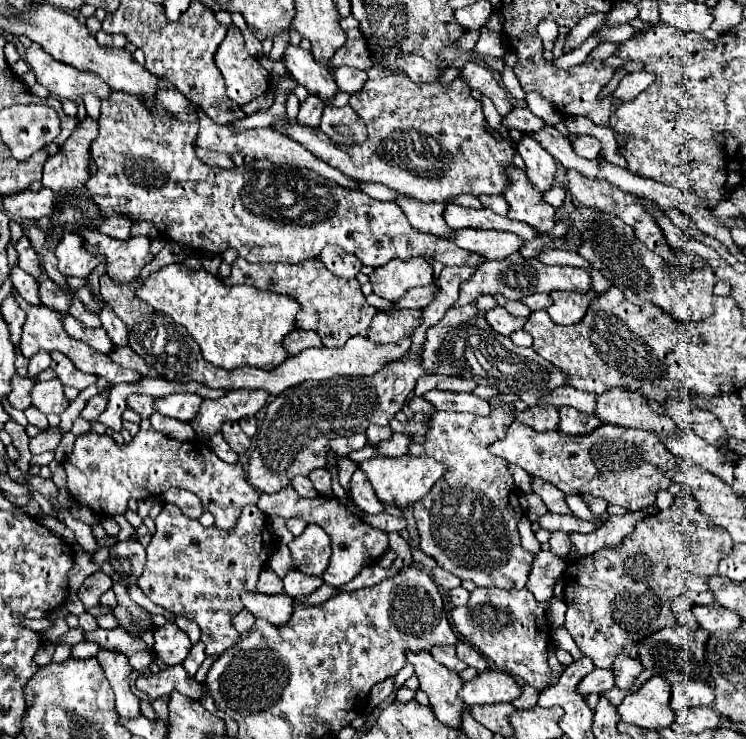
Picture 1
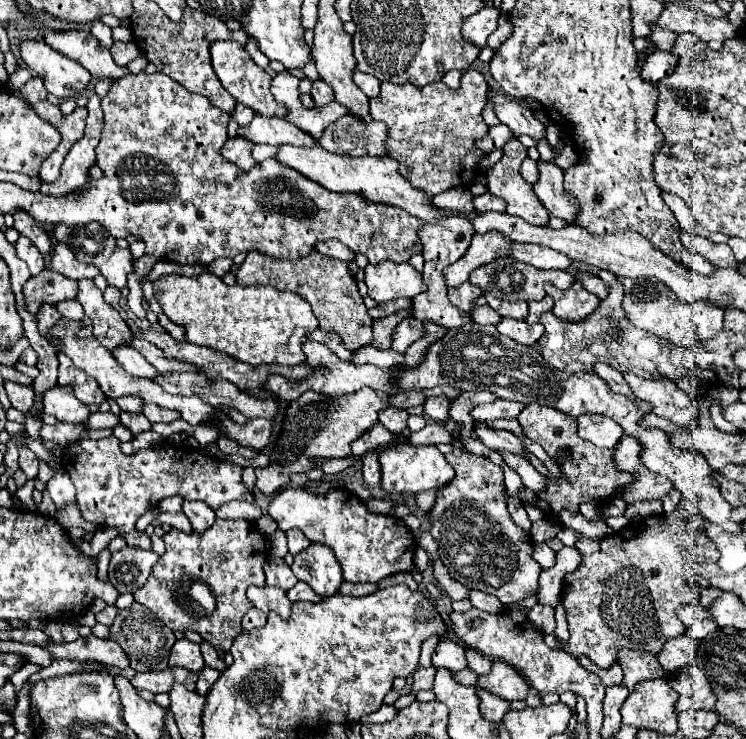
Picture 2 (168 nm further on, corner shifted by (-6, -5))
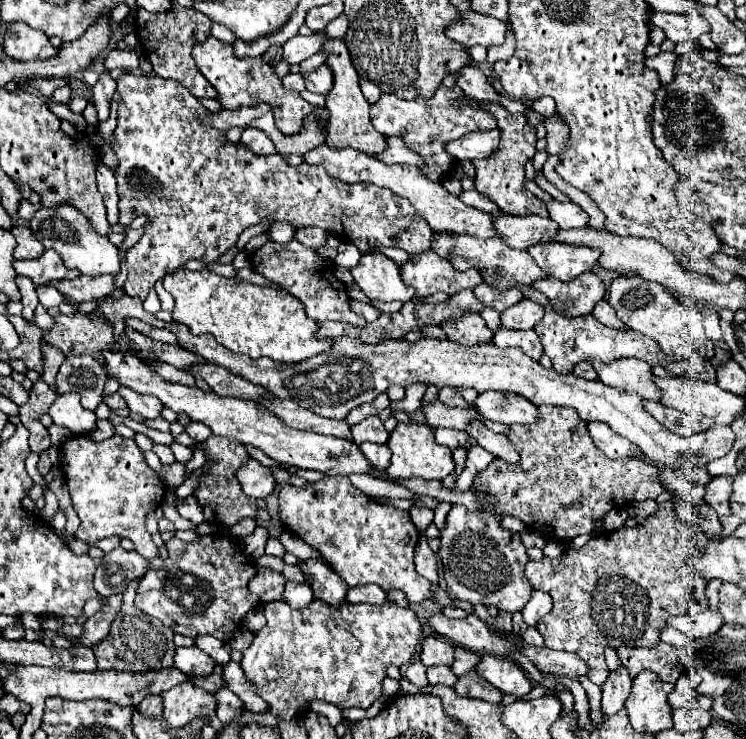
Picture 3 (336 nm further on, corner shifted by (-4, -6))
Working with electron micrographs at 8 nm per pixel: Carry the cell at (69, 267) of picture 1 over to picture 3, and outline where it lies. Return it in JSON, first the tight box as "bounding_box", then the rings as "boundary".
{"bounding_box":[14,250,80,286],"boundary":[[[44,250],[44,254],[38,260],[16,260],[14,268],[16,268],[16,274],[30,276],[36,282],[36,286],[48,284],[50,280],[64,280],[64,278],[80,276],[78,270],[68,270],[64,266],[56,250]]]}

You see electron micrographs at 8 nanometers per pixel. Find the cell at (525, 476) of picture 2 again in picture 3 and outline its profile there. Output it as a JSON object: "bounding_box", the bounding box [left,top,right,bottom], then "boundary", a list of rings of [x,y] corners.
{"bounding_box":[468,424,520,466],"boundary":[[[472,424],[472,426],[468,428],[468,434],[470,434],[472,438],[476,438],[476,442],[478,442],[484,450],[488,450],[494,458],[504,458],[504,462],[510,462],[510,464],[516,466],[516,462],[518,462],[520,456],[516,454],[514,446],[508,442],[506,436],[494,434],[494,432],[488,430],[484,424]]]}

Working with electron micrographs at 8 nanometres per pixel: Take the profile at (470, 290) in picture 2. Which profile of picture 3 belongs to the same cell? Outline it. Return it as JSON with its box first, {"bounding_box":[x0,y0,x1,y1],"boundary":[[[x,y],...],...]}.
{"bounding_box":[402,250,482,298],"boundary":[[[434,250],[416,254],[410,262],[402,264],[402,280],[404,284],[416,288],[416,298],[428,296],[428,286],[430,292],[444,292],[450,296],[460,290],[474,290],[478,284],[482,284],[478,270],[458,272],[446,260],[440,262]]]}

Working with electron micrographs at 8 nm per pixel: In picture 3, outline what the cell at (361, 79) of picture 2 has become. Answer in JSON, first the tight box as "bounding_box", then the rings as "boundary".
{"bounding_box":[360,80,380,104],"boundary":[[[360,80],[360,88],[362,88],[362,94],[366,96],[366,100],[370,102],[370,104],[374,104],[374,102],[378,102],[378,98],[380,98],[380,88],[376,86],[376,84],[372,84],[372,82],[368,82],[368,80]]]}

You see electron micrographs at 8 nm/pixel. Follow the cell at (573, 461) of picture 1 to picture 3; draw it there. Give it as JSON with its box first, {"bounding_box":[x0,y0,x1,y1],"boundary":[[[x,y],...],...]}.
{"bounding_box":[422,402,484,430],"boundary":[[[434,402],[430,406],[424,406],[422,408],[424,414],[426,414],[426,422],[430,428],[454,428],[454,430],[468,430],[468,422],[472,422],[472,418],[476,418],[476,422],[484,422],[482,416],[474,410],[474,408],[468,408],[468,410],[460,410],[460,408],[450,408],[450,406],[444,406],[440,402]]]}

